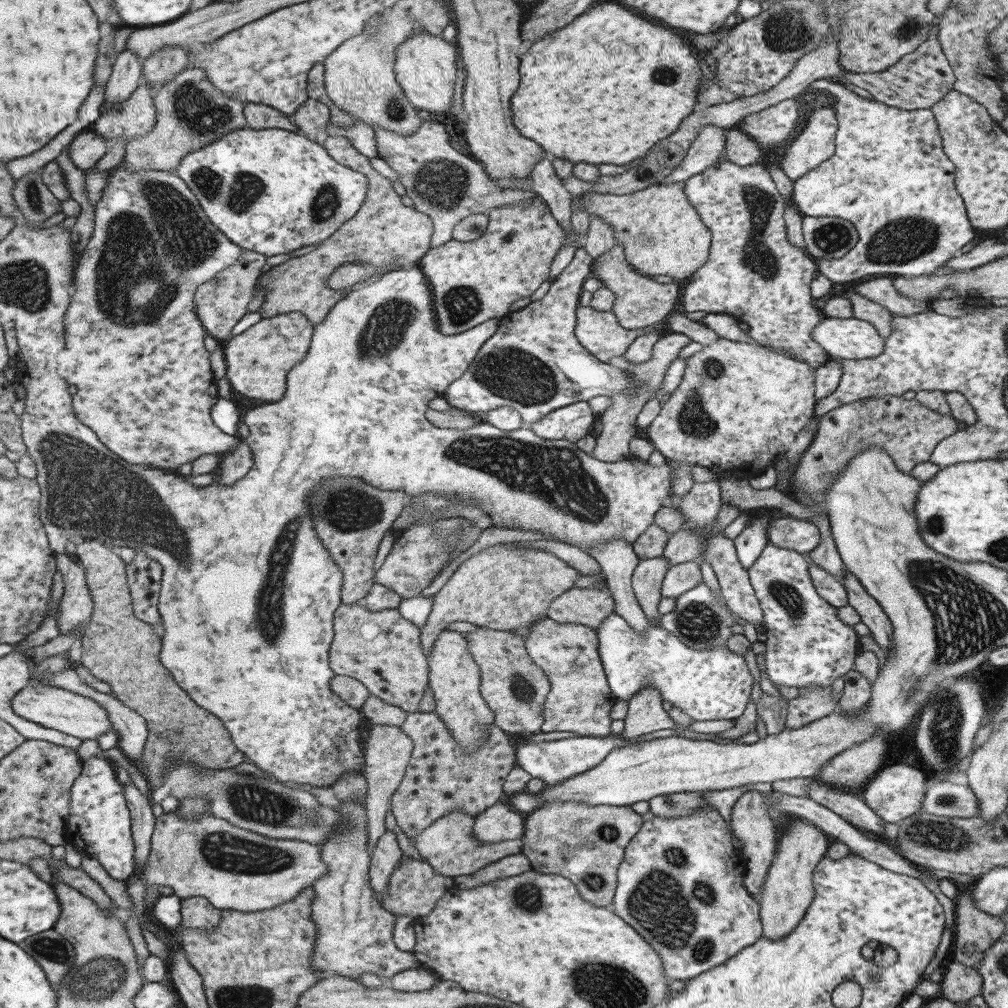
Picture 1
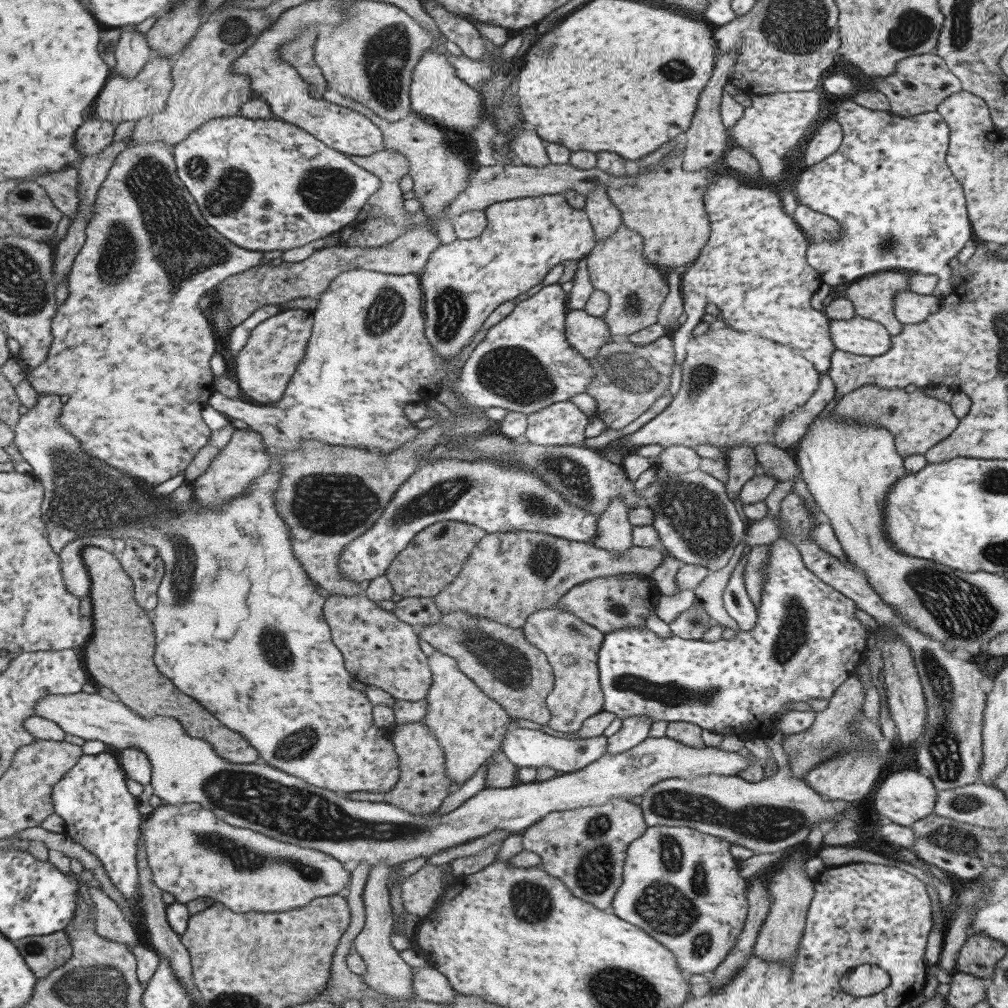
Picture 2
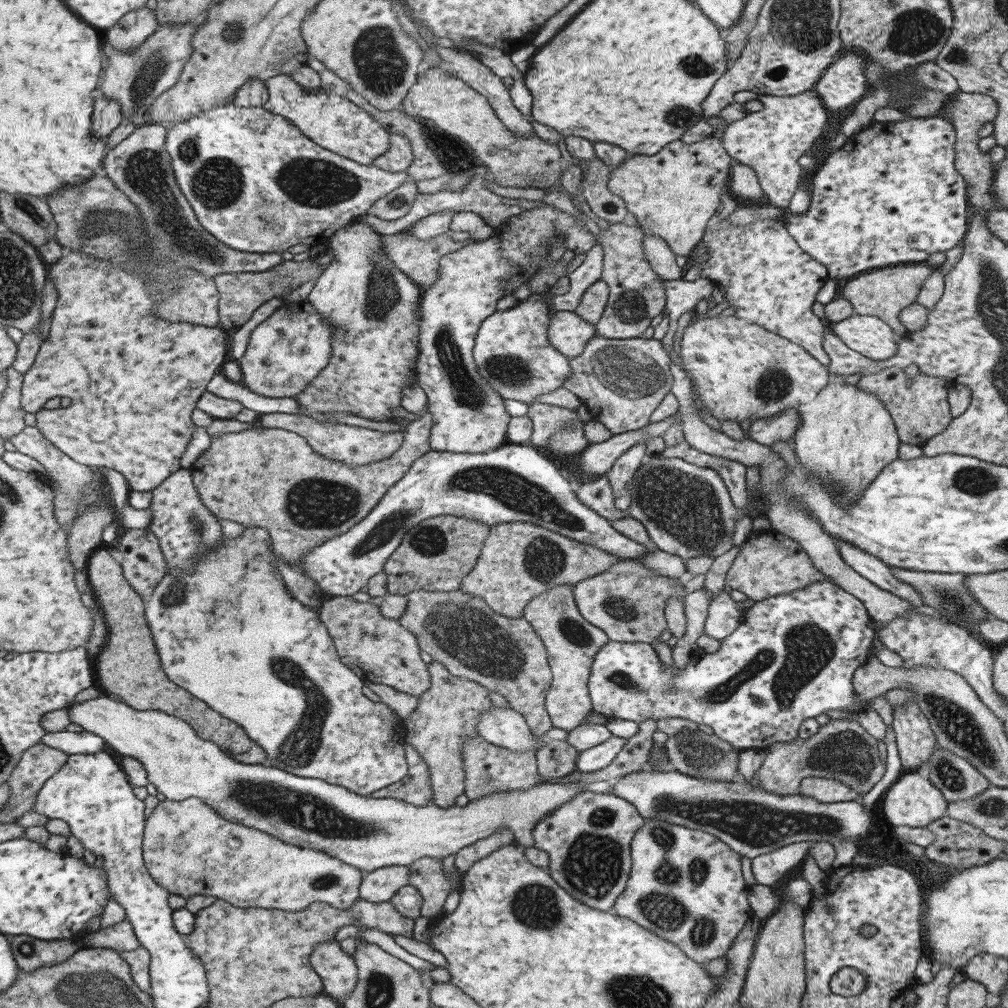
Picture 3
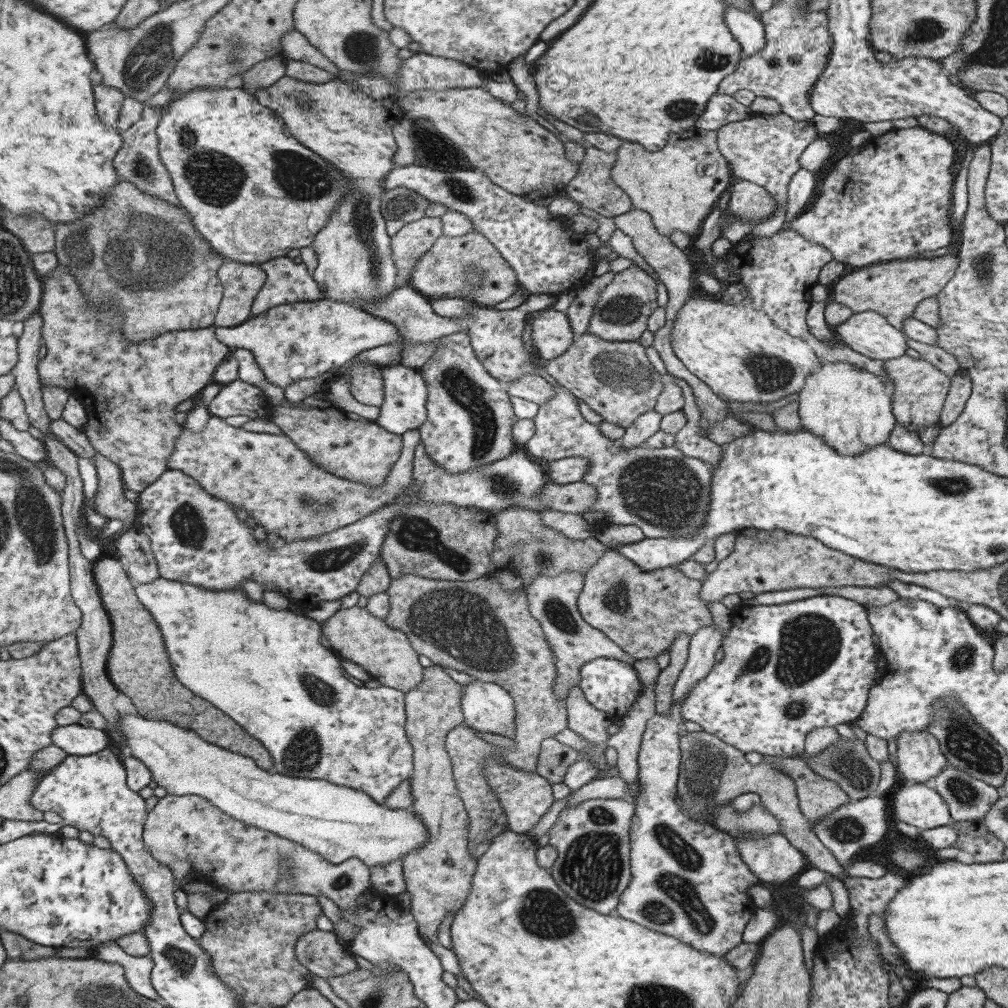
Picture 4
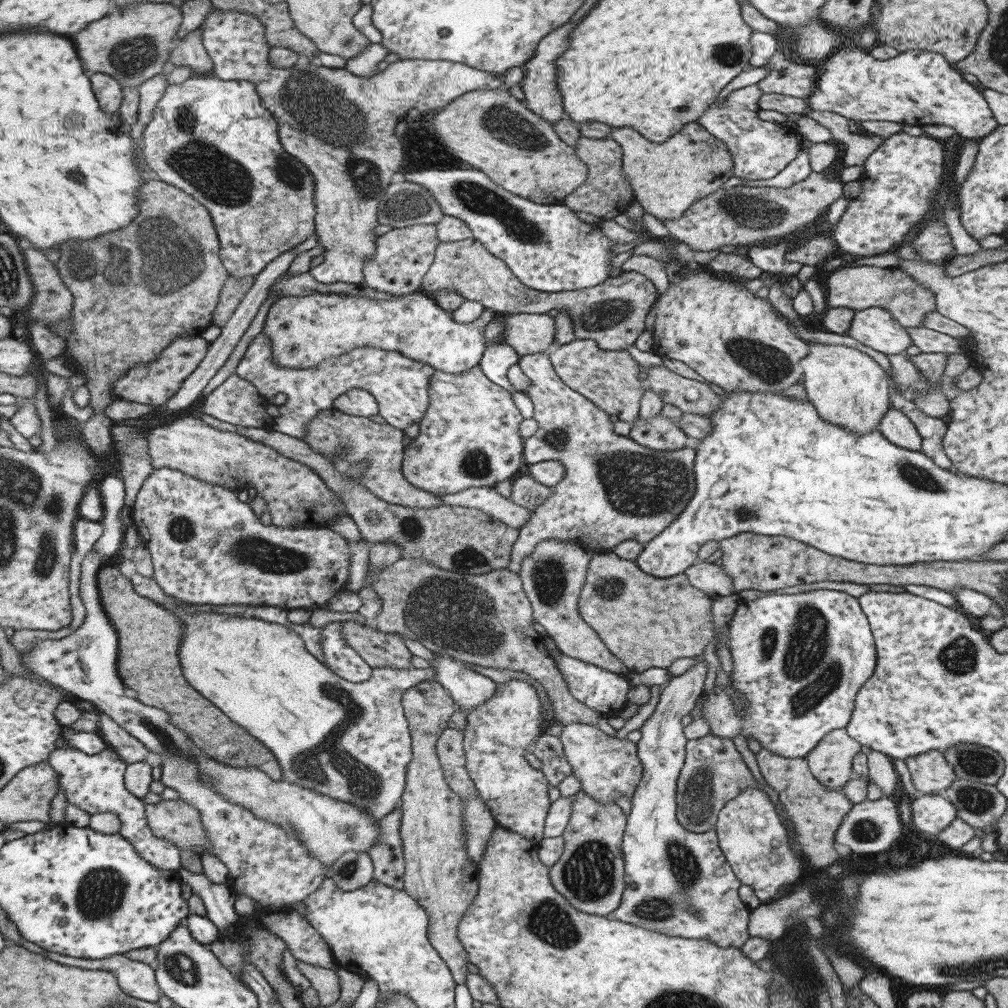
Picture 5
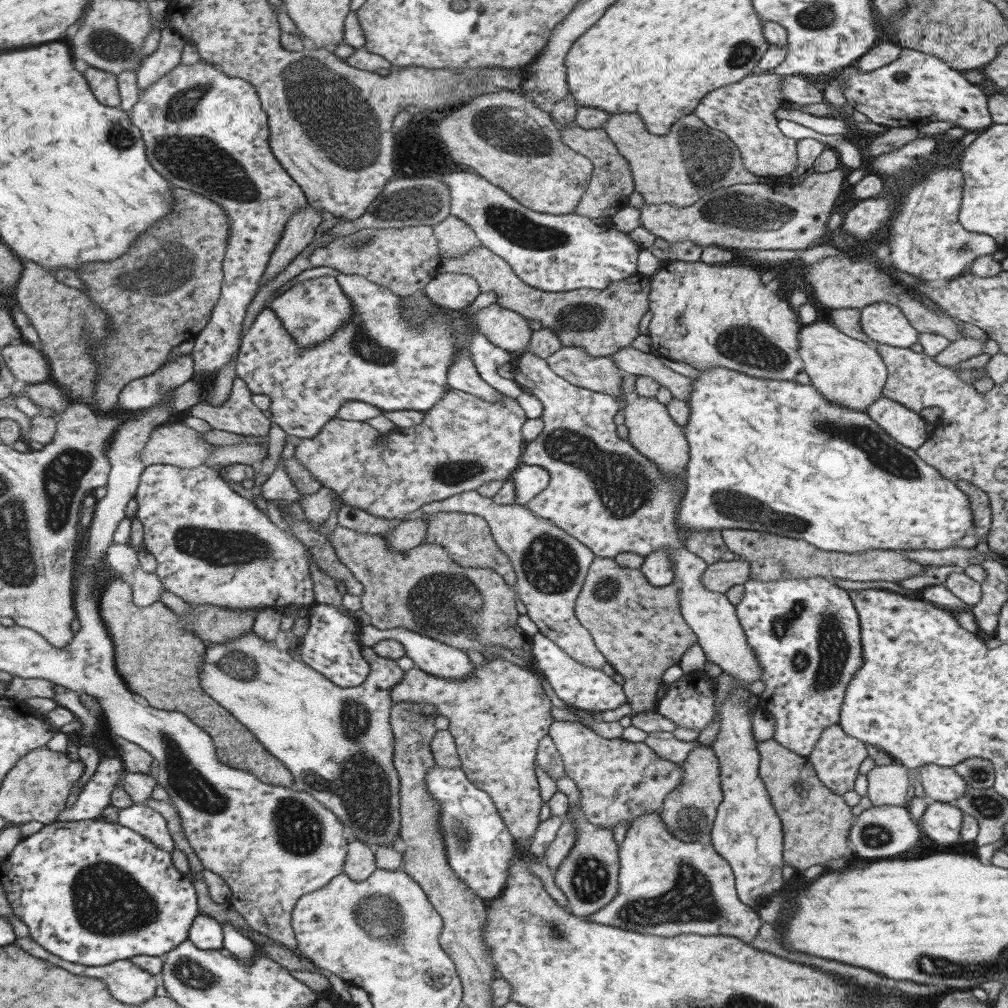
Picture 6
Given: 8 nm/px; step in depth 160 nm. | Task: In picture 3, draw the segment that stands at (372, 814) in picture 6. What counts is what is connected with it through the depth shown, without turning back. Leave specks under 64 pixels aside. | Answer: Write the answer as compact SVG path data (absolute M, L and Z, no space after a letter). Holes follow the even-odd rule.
M250 526L238 537L224 538L189 574L169 571L155 592L145 599L145 618L157 654L161 654L163 668L173 682L191 690L191 694L205 700L225 718L243 724L250 738L267 752L265 766L279 767L304 778L322 779L357 794L378 795L381 788L406 777L409 768L399 716L386 704L373 702L363 694L365 679L342 661L320 613L297 602L287 590L285 578L275 564L277 557L270 530Z

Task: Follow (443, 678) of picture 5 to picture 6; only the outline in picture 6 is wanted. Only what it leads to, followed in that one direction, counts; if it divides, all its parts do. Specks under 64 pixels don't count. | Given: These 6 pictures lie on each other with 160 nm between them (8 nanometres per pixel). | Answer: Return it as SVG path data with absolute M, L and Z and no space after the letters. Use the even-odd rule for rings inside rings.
M370 624L364 627L364 642L369 647L375 646L380 640L393 639L400 642L406 652L407 658L414 662L414 666L422 670L427 675L435 675L439 678L450 678L450 680L463 680L472 672L472 663L466 654L461 650L455 650L452 646L447 646L442 642L437 642L433 638L427 638L426 635L417 634L413 630L406 628L391 628L379 630L375 625Z

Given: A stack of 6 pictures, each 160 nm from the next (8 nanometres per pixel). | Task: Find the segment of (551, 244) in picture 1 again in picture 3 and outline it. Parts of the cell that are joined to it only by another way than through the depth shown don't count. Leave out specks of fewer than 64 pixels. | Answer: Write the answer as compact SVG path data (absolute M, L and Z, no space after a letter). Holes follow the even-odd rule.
M551 205L530 208L508 217L502 225L490 230L485 238L445 254L437 270L439 280L424 287L420 306L422 324L415 383L425 391L429 412L432 414L429 438L431 450L442 453L477 454L507 444L505 431L511 416L505 412L503 398L477 373L477 367L472 359L474 338L479 325L496 310L497 301L511 295L515 288L527 282L532 276L531 267L535 267L543 254L549 252L549 243L555 235L563 239L563 246L568 256L587 253L596 242L596 236L591 234L577 218Z

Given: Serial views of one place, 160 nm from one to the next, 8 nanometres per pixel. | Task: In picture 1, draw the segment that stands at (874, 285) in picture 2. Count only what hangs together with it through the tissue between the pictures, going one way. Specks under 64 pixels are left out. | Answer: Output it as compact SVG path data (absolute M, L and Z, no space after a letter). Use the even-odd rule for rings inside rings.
M851 294L848 298L852 308L852 317L873 325L881 338L887 338L891 332L889 313L883 306L873 303L859 294Z

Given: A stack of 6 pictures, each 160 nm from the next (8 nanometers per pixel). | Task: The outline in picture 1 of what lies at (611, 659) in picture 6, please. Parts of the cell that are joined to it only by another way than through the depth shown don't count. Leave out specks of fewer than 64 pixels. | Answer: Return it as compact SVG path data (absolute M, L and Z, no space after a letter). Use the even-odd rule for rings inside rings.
M571 587L548 604L545 616L559 624L579 624L595 630L611 613L614 604L608 587Z

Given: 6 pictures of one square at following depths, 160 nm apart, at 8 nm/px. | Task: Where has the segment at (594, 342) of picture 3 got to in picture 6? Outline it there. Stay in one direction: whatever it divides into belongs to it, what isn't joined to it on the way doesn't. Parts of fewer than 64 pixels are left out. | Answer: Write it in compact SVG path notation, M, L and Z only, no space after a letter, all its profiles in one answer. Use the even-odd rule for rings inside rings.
M566 346L548 354L546 360L547 367L556 376L563 378L563 381L571 383L579 388L586 388L591 392L602 392L610 394L613 398L620 396L622 379L619 369L613 366L611 357L592 357L588 355L580 346Z

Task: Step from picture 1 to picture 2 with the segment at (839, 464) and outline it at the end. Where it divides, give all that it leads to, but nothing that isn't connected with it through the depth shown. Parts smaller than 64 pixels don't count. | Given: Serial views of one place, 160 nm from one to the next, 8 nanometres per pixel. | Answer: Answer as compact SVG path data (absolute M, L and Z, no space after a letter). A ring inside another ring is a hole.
M874 384L860 386L840 398L830 414L836 420L856 420L856 422L872 422L882 426L893 435L897 454L907 458L912 454L923 454L931 446L949 436L958 425L958 418L950 409L949 403L929 398L923 392L924 387L916 387L911 393L903 388L879 388Z

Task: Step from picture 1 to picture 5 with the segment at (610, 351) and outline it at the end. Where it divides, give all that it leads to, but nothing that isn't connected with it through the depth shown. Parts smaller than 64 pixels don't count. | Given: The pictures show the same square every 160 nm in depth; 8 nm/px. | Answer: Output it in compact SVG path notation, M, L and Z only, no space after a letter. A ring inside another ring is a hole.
M503 314L504 331L502 342L511 347L519 357L536 352L546 352L553 348L554 344L554 317L545 314Z

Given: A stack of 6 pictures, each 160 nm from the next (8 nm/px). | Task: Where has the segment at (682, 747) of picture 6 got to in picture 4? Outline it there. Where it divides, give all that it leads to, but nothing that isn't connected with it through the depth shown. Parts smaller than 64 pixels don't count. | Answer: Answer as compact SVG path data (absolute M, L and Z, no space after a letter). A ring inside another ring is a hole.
M713 623L699 628L690 636L684 665L672 686L672 705L663 714L653 714L651 719L647 720L636 758L637 782L639 782L640 791L633 800L635 812L631 817L628 830L630 879L622 890L613 913L622 919L633 920L649 930L677 938L679 942L694 948L697 952L722 957L728 950L742 942L744 926L751 913L755 911L754 904L747 895L747 888L758 884L759 881L739 858L733 838L728 833L716 830L711 824L691 820L681 813L674 803L681 757L677 733L679 726L684 723L681 719L680 700L700 678L706 676L716 663L713 655L721 641L722 633Z

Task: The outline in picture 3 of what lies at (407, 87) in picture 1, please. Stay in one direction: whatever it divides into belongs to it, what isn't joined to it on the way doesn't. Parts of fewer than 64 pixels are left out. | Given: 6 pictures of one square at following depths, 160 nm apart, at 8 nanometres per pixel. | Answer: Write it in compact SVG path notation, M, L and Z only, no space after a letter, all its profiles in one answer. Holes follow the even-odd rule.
M429 67L415 84L410 86L407 96L402 101L405 114L427 118L443 132L461 138L469 144L474 155L487 168L495 183L499 186L517 188L534 187L546 190L557 185L557 178L561 174L559 158L561 154L556 144L541 140L535 134L530 136L516 136L507 130L503 123L492 111L488 100L476 90L459 80L446 67ZM545 176L545 177L539 177Z

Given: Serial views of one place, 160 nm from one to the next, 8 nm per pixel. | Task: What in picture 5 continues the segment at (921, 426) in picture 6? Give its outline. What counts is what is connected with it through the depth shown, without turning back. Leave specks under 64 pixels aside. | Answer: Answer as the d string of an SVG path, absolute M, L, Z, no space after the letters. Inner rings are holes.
M890 407L879 421L877 430L891 444L905 450L919 451L920 436L917 434L913 423L897 409Z

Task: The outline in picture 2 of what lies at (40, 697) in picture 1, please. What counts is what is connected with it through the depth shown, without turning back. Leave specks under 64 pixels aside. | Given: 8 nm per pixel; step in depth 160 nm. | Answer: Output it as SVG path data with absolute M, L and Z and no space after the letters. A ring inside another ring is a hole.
M78 692L68 695L49 695L36 704L35 718L51 720L61 726L65 733L84 739L85 742L99 740L109 747L117 750L125 748L139 748L147 754L153 765L154 794L171 805L182 803L199 803L209 810L215 811L220 819L236 827L259 831L281 842L289 842L301 847L313 848L339 859L341 862L351 860L366 860L369 865L375 866L379 861L393 866L413 858L427 860L441 850L465 844L469 840L483 836L495 829L521 834L528 826L535 824L547 813L573 810L583 806L605 804L612 798L628 800L633 796L642 796L649 787L665 779L697 779L707 775L736 776L748 762L742 752L723 752L715 747L689 747L679 744L671 738L645 738L636 746L619 754L605 754L591 764L578 771L563 773L559 777L547 781L521 783L514 787L484 788L468 798L451 812L439 817L431 814L413 816L401 810L398 806L383 801L355 801L346 797L346 793L339 793L313 786L303 779L296 778L273 766L264 764L235 764L219 757L211 743L191 737L181 721L169 716L157 716L155 719L145 719L145 716L136 714L131 707L123 701L111 701L103 698L97 692L88 694Z

